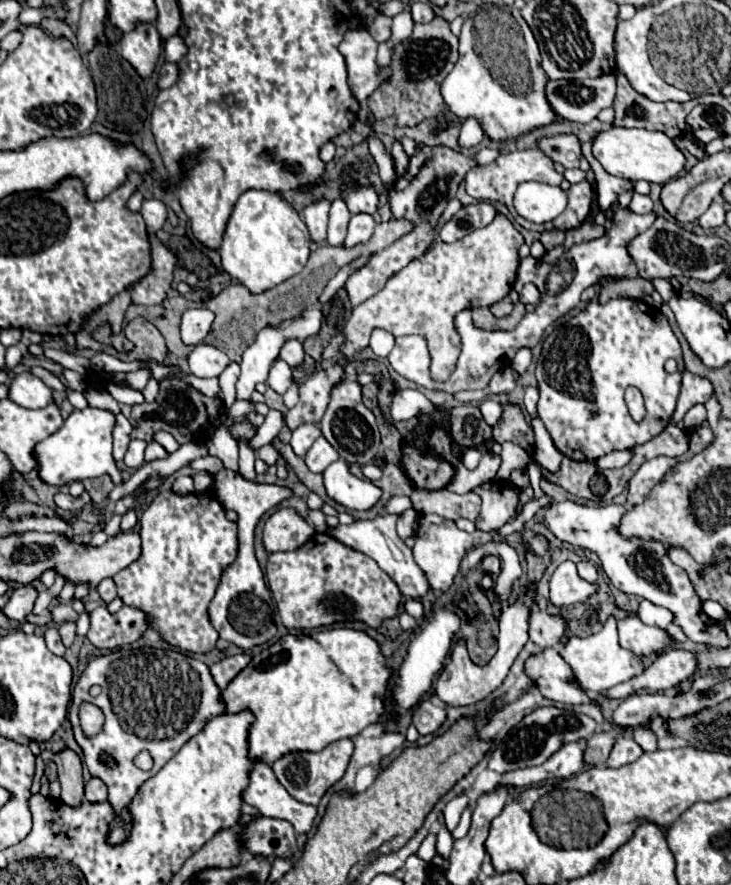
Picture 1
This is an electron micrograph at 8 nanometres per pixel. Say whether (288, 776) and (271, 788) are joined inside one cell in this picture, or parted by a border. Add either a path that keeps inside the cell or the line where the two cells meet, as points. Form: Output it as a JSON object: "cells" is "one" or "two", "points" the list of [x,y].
{"cells":"two","points":[[271,764],[279,783],[297,801],[318,806]]}

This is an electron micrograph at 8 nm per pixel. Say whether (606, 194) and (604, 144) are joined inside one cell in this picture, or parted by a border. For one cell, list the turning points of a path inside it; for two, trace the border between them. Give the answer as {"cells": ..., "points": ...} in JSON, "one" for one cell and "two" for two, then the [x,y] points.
{"cells":"two","points":[[594,139],[593,153],[597,161],[603,166],[603,169],[615,177],[628,179],[634,184]]}

